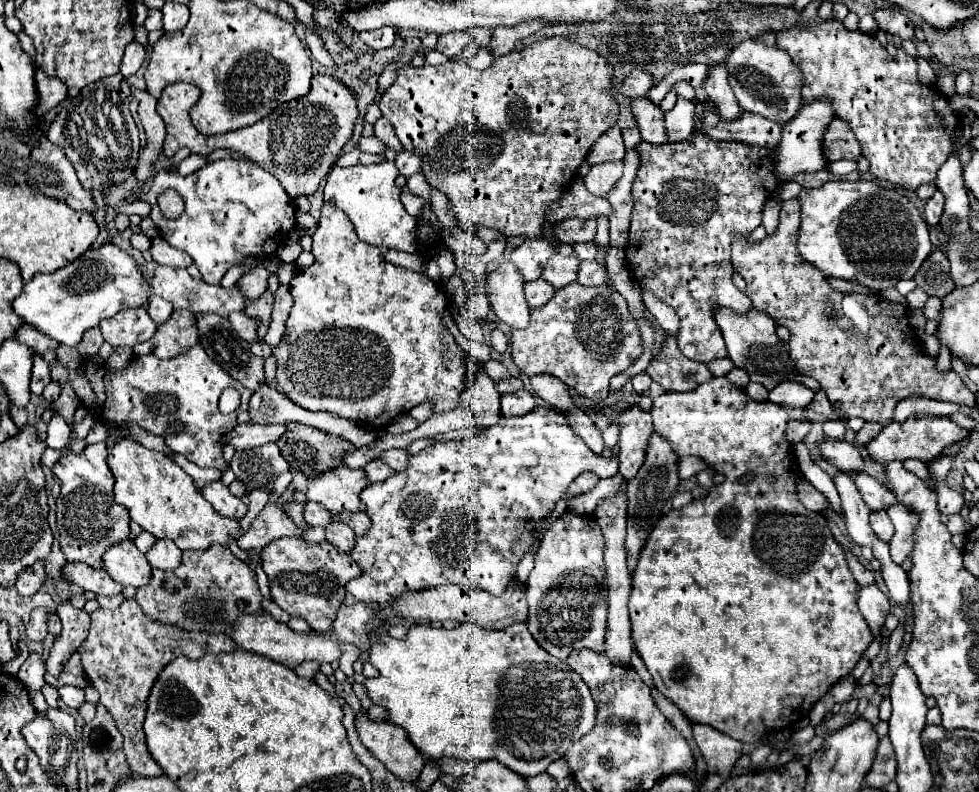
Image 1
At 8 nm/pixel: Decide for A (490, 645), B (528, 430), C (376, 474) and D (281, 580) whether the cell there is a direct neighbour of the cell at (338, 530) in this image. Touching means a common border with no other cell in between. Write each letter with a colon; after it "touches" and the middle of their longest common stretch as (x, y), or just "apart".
A: apart
B: touches (353, 544)
C: apart
D: touches (337, 547)

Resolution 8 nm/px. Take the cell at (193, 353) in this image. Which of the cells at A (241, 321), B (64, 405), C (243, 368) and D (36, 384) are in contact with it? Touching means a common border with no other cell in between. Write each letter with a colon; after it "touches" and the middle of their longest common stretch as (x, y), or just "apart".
A: apart
B: touches (74, 393)
C: touches (223, 368)
D: touches (49, 373)

